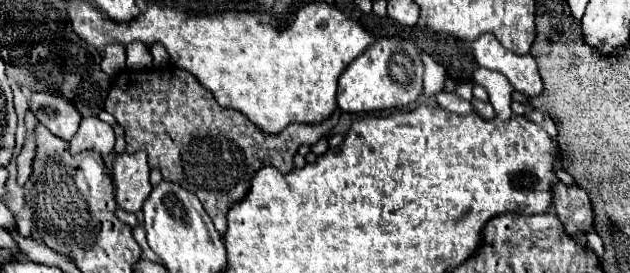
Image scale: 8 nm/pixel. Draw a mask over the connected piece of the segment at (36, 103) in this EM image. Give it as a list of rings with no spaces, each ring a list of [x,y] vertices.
[[[33,93],[29,111],[35,115],[37,123],[47,127],[63,141],[69,141],[77,133],[81,121],[81,115],[71,103],[65,103],[63,97],[49,93]]]

